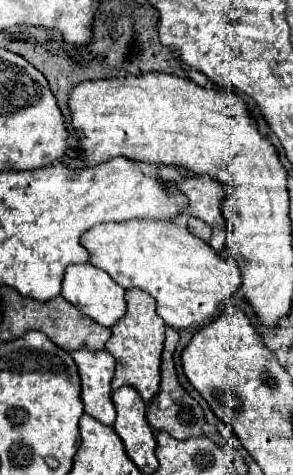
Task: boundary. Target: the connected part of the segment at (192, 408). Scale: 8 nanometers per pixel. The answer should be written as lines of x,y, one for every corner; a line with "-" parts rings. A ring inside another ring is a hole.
166,327
166,345
164,345
164,355
162,355
162,383
160,383
160,389
170,393
172,397
172,405
168,409
160,409
158,407
158,401
152,401
148,405
148,413
146,413
146,419
148,423
154,427
154,429
160,429
160,431
168,431
172,437
176,439
190,439
190,437
200,437
202,435
202,425
204,425
204,411
202,407
186,393
186,389
178,383
178,375
176,375
176,369
174,369
174,361
172,361
172,355
174,355
174,349
180,341
180,335

